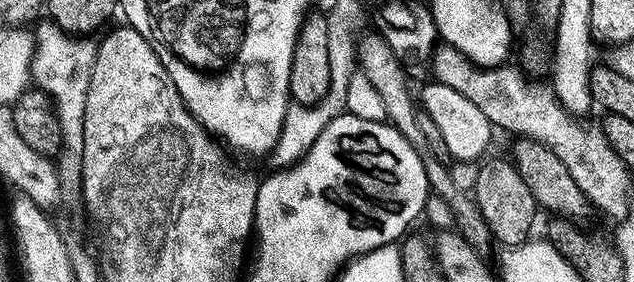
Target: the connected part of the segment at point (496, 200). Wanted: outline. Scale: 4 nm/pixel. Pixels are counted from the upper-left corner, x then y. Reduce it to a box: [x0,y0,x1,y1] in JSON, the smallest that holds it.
[473,158,537,248]

